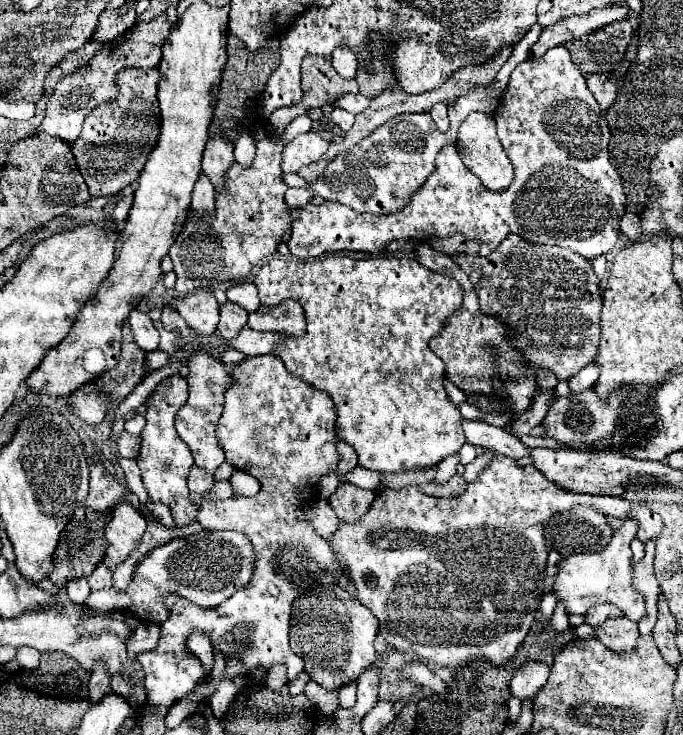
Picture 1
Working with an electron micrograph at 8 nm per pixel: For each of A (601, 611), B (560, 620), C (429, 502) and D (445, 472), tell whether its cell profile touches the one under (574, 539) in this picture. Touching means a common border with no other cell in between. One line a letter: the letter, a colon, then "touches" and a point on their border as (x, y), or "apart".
A: apart
B: apart
C: touches (569, 510)
D: apart

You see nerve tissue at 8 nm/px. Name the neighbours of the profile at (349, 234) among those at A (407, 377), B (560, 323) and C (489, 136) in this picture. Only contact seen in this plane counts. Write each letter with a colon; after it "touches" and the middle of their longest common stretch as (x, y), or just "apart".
A: touches (317, 257)
B: touches (537, 243)
C: touches (505, 155)

